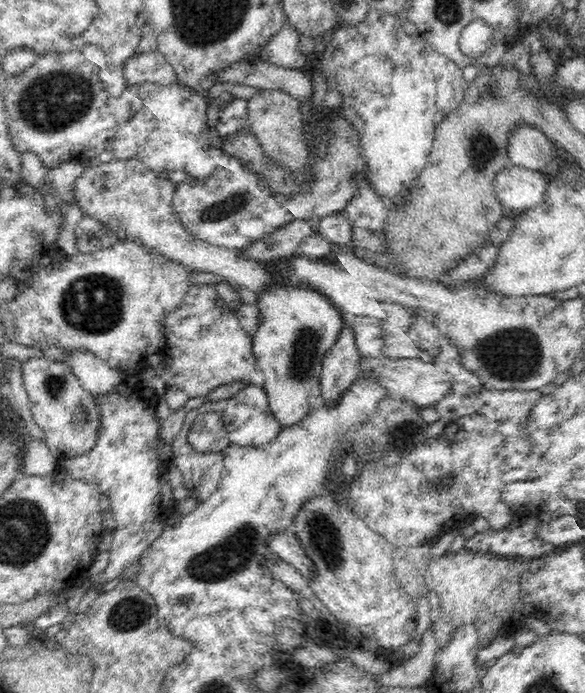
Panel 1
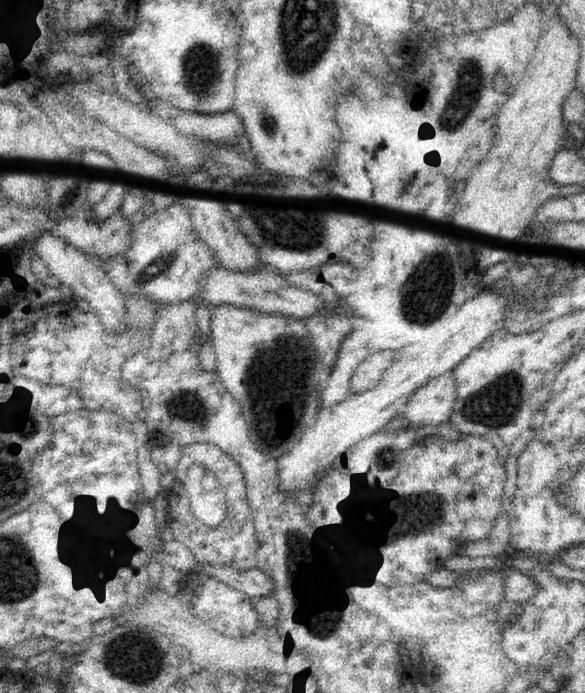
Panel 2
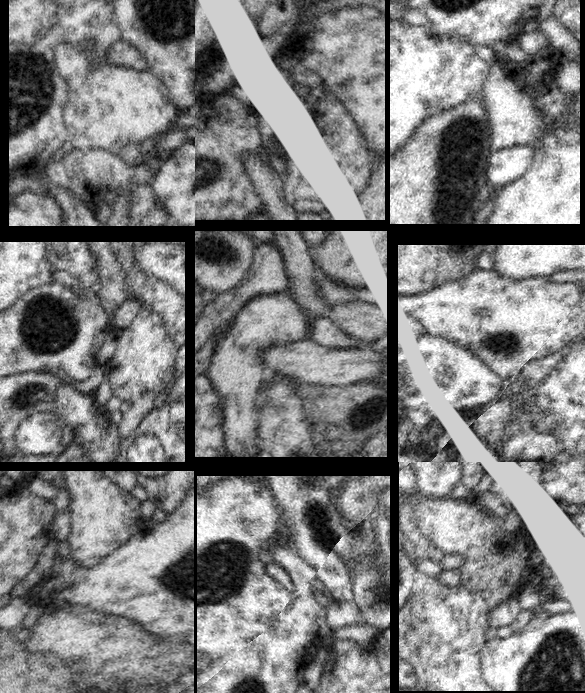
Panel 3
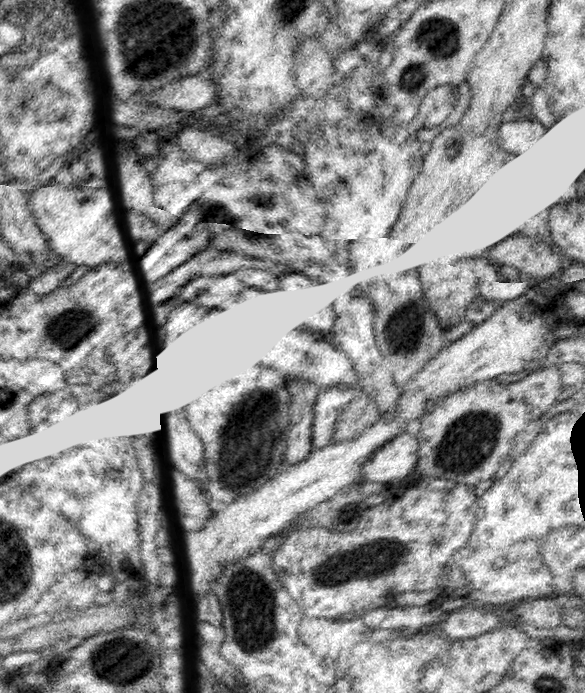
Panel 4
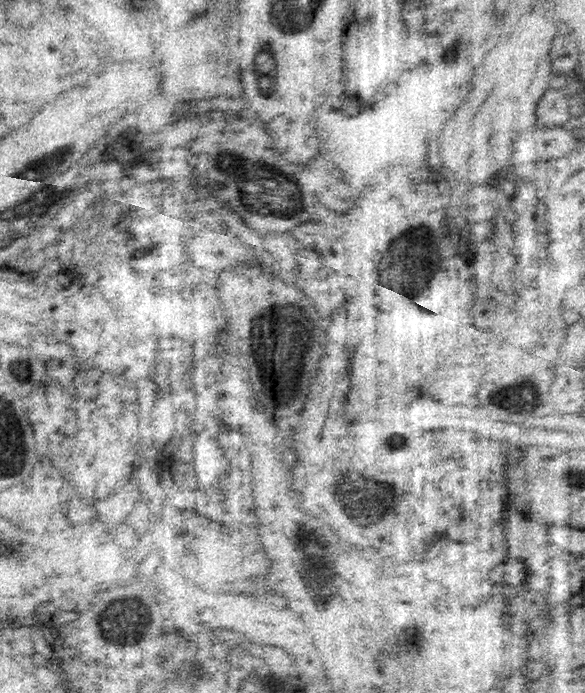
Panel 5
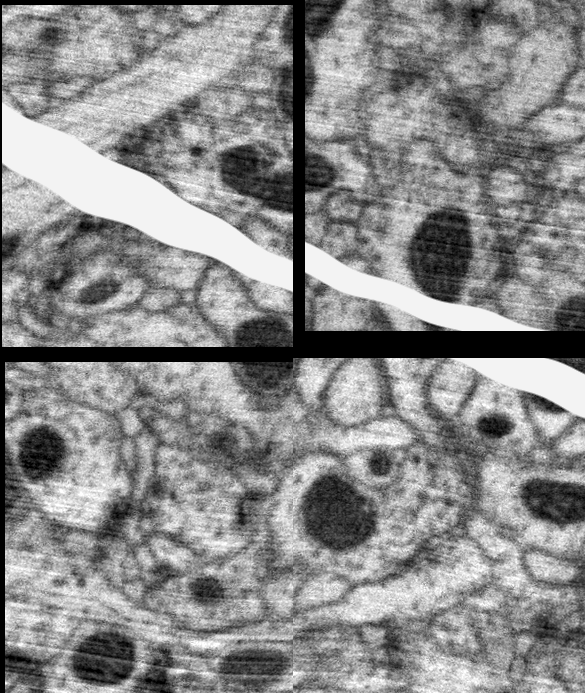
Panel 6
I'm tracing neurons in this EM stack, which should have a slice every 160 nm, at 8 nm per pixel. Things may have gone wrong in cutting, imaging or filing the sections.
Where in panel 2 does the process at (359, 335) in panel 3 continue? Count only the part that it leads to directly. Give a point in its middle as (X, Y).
(372, 374)

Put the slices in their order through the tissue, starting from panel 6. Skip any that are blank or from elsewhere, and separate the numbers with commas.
6, 5, 2, 4, 1, 3

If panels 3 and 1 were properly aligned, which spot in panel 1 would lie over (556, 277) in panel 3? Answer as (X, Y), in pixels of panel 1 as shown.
(573, 285)

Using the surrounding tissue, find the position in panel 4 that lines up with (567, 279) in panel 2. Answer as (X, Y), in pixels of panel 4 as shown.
(551, 342)

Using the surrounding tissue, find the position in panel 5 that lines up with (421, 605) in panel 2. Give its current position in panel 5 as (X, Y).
(420, 578)

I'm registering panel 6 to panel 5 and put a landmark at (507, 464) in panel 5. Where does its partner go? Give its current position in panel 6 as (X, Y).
(484, 487)

